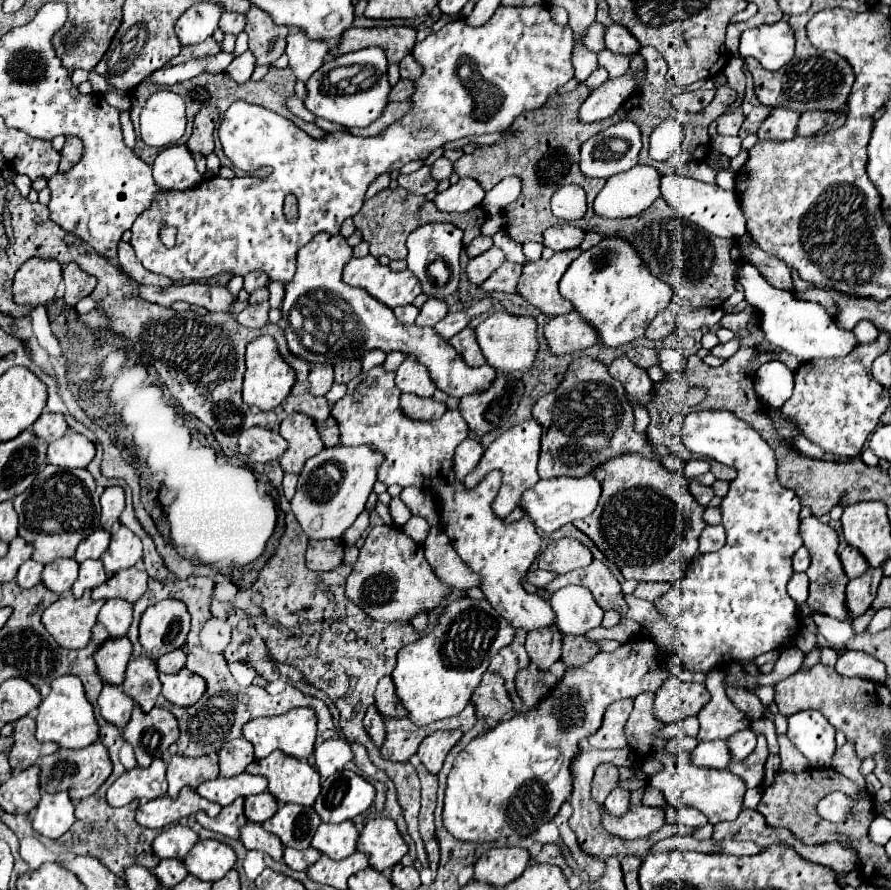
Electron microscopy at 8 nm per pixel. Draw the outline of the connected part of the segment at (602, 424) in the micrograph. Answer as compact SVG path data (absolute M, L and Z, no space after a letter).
M577 357L559 387L543 395L535 407L533 417L543 425L539 477L585 477L595 467L625 453L639 453L661 463L661 457L651 449L643 433L635 431L633 407L625 389L607 371L607 365L593 357Z

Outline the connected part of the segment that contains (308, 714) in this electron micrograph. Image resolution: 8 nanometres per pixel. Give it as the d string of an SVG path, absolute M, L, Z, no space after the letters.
M299 707L293 711L287 711L285 715L275 715L275 717L261 717L261 719L251 719L243 727L243 737L253 743L255 747L255 757L267 757L275 749L285 751L287 755L293 755L297 759L309 759L313 753L315 737L317 737L317 715L311 707Z

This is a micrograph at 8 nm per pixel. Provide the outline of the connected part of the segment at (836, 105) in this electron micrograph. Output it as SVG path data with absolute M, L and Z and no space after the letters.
M803 13L803 15L795 15L789 17L789 25L795 31L797 37L797 49L795 49L795 57L789 65L777 69L777 71L767 71L761 67L761 63L757 63L757 59L749 57L745 59L749 73L753 75L755 81L755 95L763 105L769 107L791 107L799 113L811 111L811 109L825 109L825 111L837 111L837 109L845 109L847 103L847 95L851 91L851 85L855 81L853 69L851 65L839 57L837 53L821 53L819 49L815 49L807 35L805 35L805 23L813 17L813 13Z

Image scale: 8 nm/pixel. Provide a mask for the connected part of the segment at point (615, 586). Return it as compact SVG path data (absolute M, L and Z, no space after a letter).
M593 559L589 567L581 567L581 571L569 571L569 575L557 575L545 589L555 593L557 589L565 587L565 585L585 585L597 605L601 609L617 609L621 615L625 615L625 601L621 595L621 583L613 577L613 573L607 569L607 565L603 561Z

